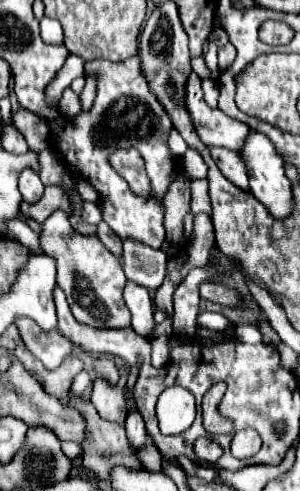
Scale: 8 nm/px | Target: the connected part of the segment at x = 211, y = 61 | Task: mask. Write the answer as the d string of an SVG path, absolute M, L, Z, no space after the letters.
M209 43L209 51L205 53L205 65L211 71L211 77L217 81L219 75L221 75L221 69L219 69L219 63L217 63L217 47L213 43Z

